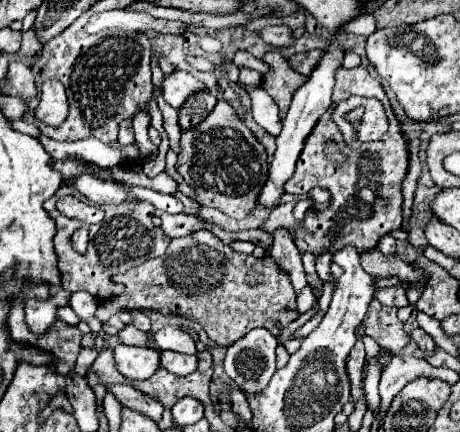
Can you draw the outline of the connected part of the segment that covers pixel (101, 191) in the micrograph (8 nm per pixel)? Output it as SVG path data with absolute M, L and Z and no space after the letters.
M82 173L82 175L76 175L70 179L72 181L72 187L76 191L80 191L84 197L88 197L92 203L98 203L98 205L104 205L104 203L120 203L124 199L128 201L134 201L130 195L126 195L124 189L108 183L108 181L102 181L90 173Z

